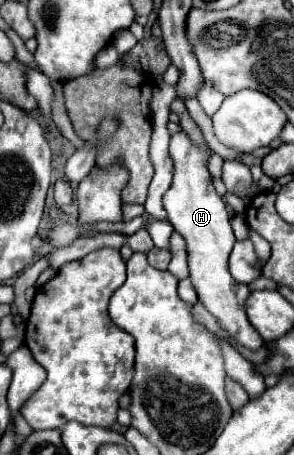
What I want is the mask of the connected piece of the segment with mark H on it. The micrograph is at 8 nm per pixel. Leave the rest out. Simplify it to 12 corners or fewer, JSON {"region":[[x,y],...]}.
{"region":[[171,136],[163,196],[185,238],[199,302],[237,344],[265,342],[249,324],[247,284],[227,260],[235,242],[207,170],[209,148]]}

